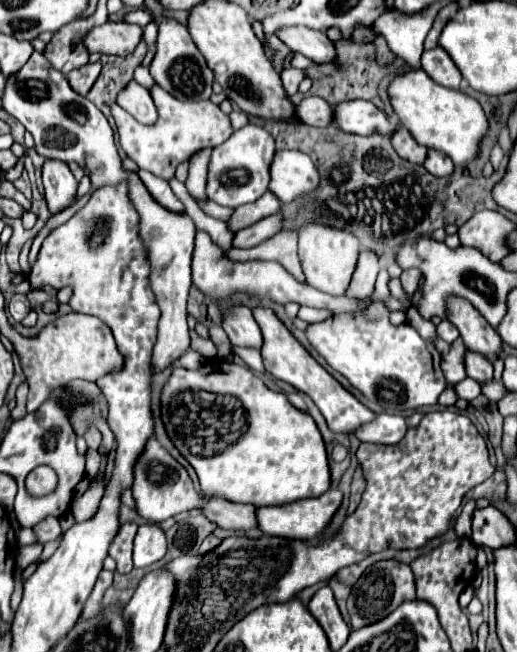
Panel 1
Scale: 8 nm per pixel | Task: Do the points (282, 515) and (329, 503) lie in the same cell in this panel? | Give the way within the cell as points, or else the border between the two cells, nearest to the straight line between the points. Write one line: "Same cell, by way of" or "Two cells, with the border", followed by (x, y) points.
Same cell, by way of (307, 507)

